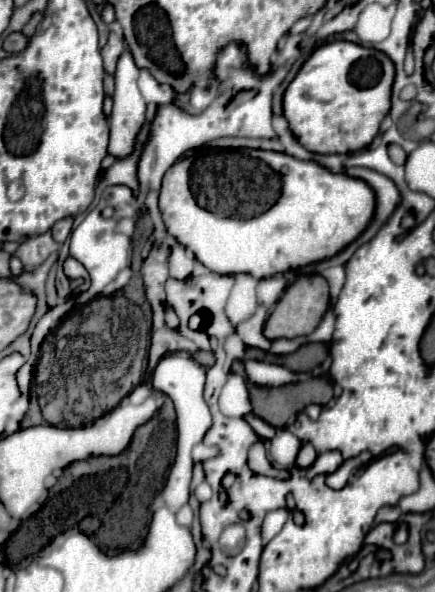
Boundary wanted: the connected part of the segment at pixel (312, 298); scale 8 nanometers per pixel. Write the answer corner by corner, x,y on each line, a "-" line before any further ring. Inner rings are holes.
320,274
298,278
296,282
292,282
284,290
282,298
278,300
276,310
270,314
270,318
268,318
266,326
264,326
266,338
276,340
276,338
296,338
296,336
310,334
318,326
318,322
322,320
322,316
324,316
324,312
328,308
328,302
330,302
328,282

